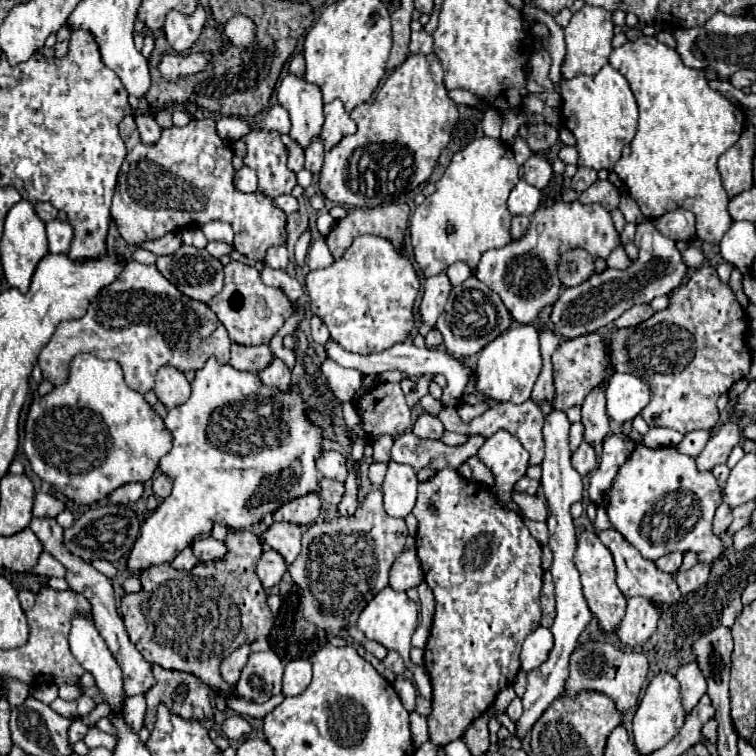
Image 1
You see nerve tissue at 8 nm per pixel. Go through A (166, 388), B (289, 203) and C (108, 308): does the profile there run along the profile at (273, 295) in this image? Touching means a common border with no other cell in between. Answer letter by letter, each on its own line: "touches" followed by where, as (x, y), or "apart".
A: apart
B: apart
C: touches (217, 318)

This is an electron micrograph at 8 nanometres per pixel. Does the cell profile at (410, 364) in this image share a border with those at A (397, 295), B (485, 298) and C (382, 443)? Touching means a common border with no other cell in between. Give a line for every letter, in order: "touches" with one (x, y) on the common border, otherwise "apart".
A: touches (366, 354)
B: touches (451, 354)
C: apart

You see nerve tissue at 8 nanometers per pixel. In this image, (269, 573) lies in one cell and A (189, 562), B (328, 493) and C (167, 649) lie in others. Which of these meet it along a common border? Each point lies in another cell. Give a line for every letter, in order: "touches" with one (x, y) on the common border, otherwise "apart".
A: apart
B: apart
C: touches (257, 573)

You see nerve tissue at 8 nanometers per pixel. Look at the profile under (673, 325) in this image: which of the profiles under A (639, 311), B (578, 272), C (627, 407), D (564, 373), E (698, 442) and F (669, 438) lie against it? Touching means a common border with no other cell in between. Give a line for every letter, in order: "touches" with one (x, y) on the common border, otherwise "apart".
A: touches (636, 324)
B: apart
C: touches (643, 380)
D: touches (610, 357)
E: touches (696, 430)
F: touches (663, 427)

